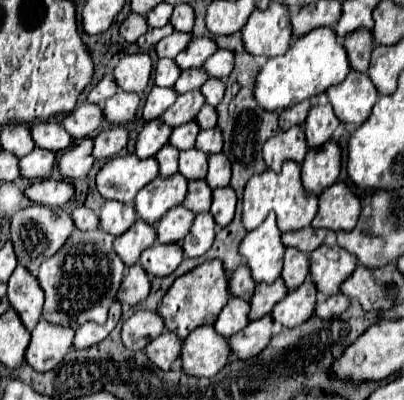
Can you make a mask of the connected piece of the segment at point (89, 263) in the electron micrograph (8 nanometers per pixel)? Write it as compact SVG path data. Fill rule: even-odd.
M74 230L56 256L40 266L38 280L46 294L44 318L48 322L72 328L78 328L88 320L98 324L106 322L108 308L116 300L126 270L126 264L114 252L112 242L112 234L106 234L104 230Z

